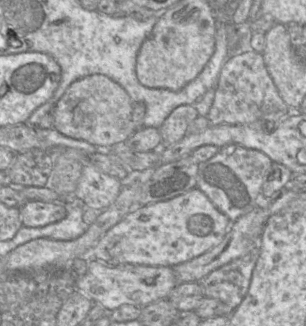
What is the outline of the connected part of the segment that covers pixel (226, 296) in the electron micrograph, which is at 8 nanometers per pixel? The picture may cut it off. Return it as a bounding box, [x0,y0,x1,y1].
[198,247,260,309]

